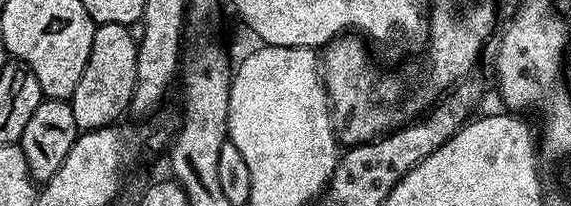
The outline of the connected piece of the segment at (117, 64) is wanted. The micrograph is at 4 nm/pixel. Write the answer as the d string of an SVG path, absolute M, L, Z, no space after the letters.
M121 24L96 25L93 48L81 76L81 84L69 99L73 120L80 131L100 130L102 126L118 123L123 113L128 113L131 99L135 97L137 76L137 43L130 38L128 27Z

